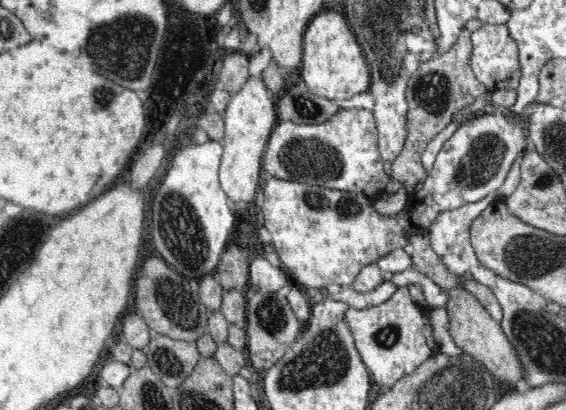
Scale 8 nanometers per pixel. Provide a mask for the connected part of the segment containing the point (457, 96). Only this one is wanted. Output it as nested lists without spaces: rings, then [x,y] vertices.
[[[461,28],[457,42],[447,51],[423,62],[407,82],[407,138],[401,154],[391,162],[391,177],[400,183],[406,182],[405,190],[408,195],[415,190],[421,190],[422,182],[427,178],[428,172],[421,164],[421,154],[425,152],[427,144],[441,130],[452,124],[458,108],[469,106],[475,102],[475,98],[484,95],[486,86],[475,76],[470,63],[470,34],[468,29]]]

